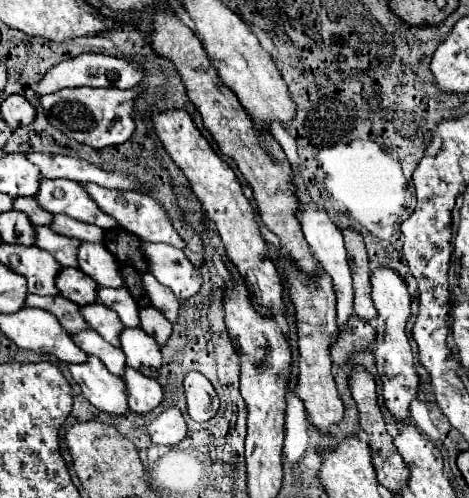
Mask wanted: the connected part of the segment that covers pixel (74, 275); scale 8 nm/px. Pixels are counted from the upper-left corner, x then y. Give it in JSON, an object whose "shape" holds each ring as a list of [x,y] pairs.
{"shape":[[[68,267],[60,269],[56,277],[56,289],[60,291],[62,297],[74,301],[76,305],[88,305],[96,301],[96,281],[88,279],[80,269]]]}

